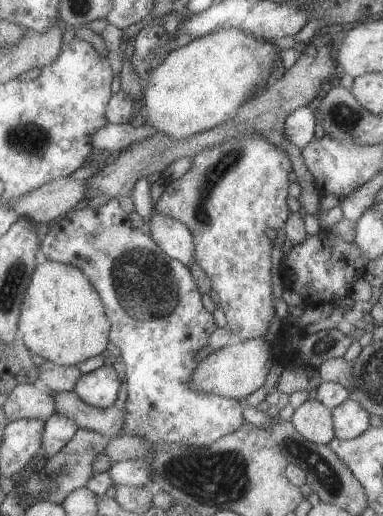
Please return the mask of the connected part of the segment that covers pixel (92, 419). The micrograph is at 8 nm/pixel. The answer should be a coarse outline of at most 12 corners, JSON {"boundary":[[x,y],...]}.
{"boundary":[[124,381],[115,402],[93,408],[73,391],[51,393],[55,413],[78,429],[121,436],[127,397]]}

